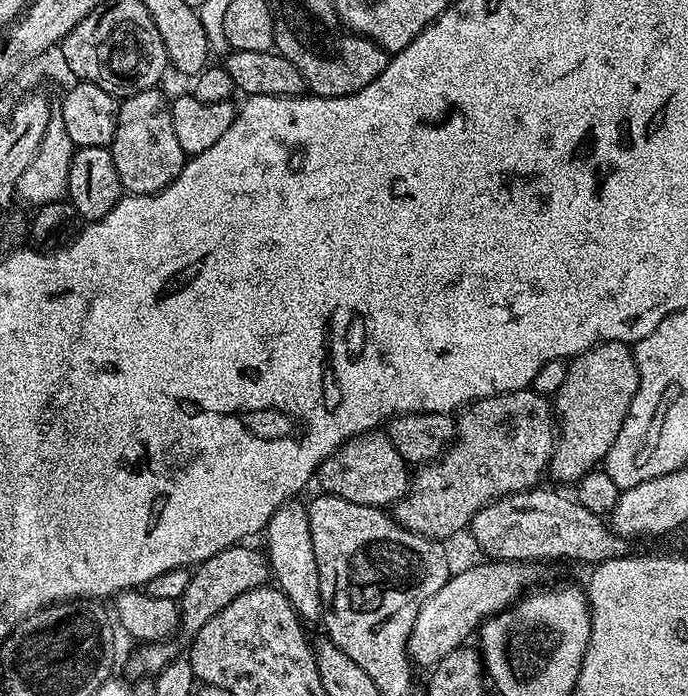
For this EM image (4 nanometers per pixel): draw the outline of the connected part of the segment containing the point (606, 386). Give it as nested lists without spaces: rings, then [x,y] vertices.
[[[608,341],[596,344],[588,351],[573,357],[568,363],[566,379],[562,382],[554,397],[554,410],[558,429],[556,448],[552,452],[549,475],[560,482],[575,484],[586,473],[601,465],[608,455],[610,447],[618,438],[622,422],[626,422],[630,402],[638,390],[640,375],[636,365],[635,354],[629,345],[620,341]]]

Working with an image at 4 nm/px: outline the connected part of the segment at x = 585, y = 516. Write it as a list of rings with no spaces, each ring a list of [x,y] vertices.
[[[545,486],[515,492],[494,500],[469,524],[468,531],[474,536],[485,557],[495,560],[541,562],[540,560],[578,560],[597,564],[610,558],[629,555],[629,541],[613,532],[605,519],[590,514],[571,495],[551,492]]]

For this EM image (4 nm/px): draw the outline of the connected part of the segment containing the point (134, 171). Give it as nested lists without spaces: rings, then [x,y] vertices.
[[[159,87],[135,92],[119,101],[116,113],[117,131],[110,151],[114,158],[114,170],[118,170],[121,189],[134,196],[149,196],[161,192],[178,178],[186,159],[172,125],[172,109],[169,97],[160,93]]]

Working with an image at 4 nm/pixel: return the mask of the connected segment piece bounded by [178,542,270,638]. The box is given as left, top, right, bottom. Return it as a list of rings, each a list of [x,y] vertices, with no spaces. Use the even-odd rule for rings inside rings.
[[[241,542],[226,550],[218,550],[210,558],[206,558],[203,564],[199,565],[191,573],[191,580],[183,596],[179,599],[180,606],[180,627],[185,637],[191,638],[218,614],[234,598],[246,594],[255,588],[263,588],[269,583],[270,569],[268,566],[268,557],[263,551],[256,548],[247,548],[247,543]]]

